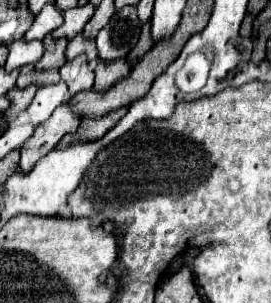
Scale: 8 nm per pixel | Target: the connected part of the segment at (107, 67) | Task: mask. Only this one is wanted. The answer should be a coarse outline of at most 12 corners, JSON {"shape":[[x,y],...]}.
{"shape":[[126,59],[98,63],[94,89],[104,93],[128,77]]}

